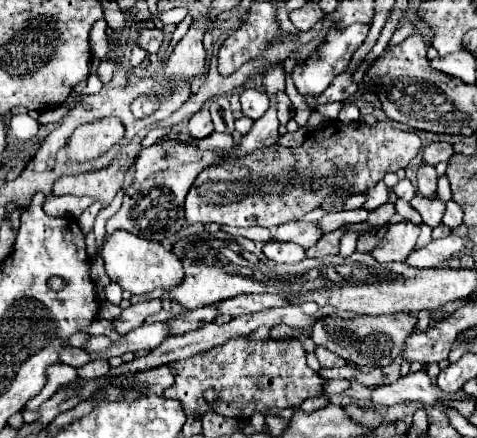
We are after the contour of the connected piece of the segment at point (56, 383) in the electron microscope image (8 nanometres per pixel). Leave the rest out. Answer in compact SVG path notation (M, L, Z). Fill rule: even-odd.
M55 364L55 368L51 368L51 372L47 372L47 384L43 388L43 392L35 398L31 398L23 410L37 410L45 400L49 400L63 384L73 382L77 377L76 368L66 364Z

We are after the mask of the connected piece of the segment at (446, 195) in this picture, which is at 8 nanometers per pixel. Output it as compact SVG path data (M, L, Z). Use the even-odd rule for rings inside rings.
M446 174L438 177L437 198L443 200L443 202L451 200L451 188L449 188L449 180L447 180Z

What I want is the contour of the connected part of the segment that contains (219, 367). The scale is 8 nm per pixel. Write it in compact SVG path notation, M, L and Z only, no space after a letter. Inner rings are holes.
M237 336L207 352L171 364L177 372L175 384L165 392L165 398L175 398L183 404L185 414L203 416L213 410L221 416L247 420L253 412L279 414L283 408L301 406L307 398L321 396L325 380L305 364L305 348L299 340L251 340ZM215 390L217 402L209 404L205 392Z

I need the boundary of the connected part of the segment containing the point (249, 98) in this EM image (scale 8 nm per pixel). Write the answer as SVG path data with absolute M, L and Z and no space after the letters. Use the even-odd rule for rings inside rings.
M247 88L245 92L241 92L241 108L243 108L243 114L247 114L249 118L253 120L261 118L269 110L269 106L271 106L269 96L263 90Z

